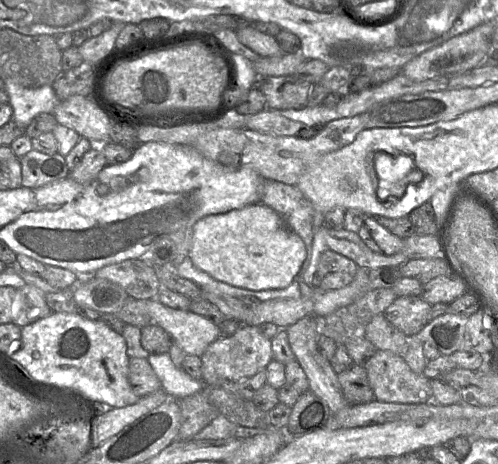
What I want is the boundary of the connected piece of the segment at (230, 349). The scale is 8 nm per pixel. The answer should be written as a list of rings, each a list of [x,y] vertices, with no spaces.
[[[241,325],[231,336],[220,335],[207,347],[201,359],[203,383],[236,383],[267,368],[273,360],[272,341],[264,336],[260,326]]]

